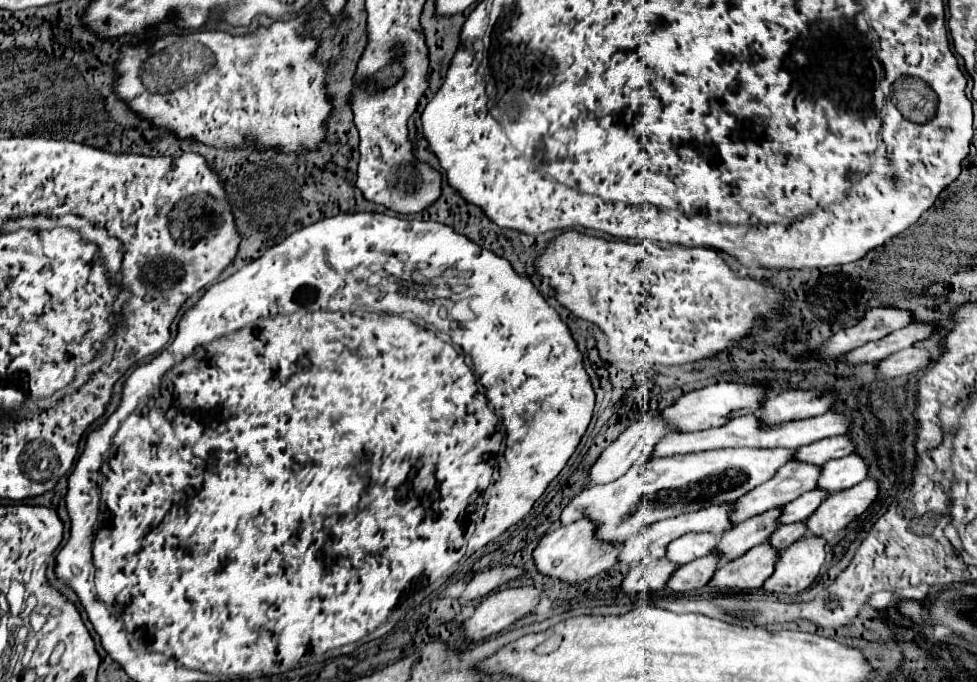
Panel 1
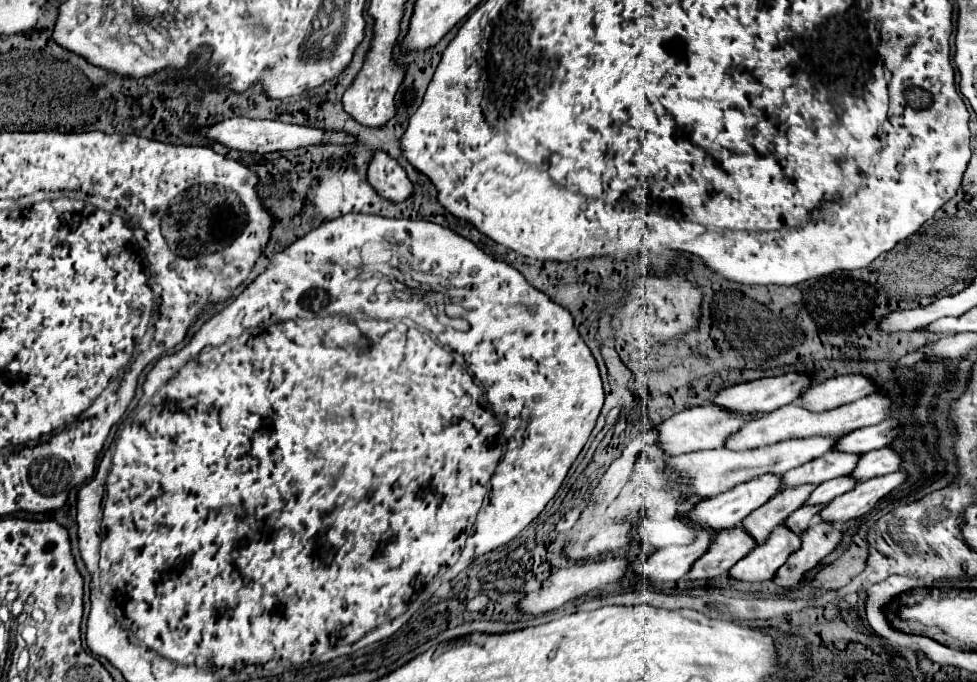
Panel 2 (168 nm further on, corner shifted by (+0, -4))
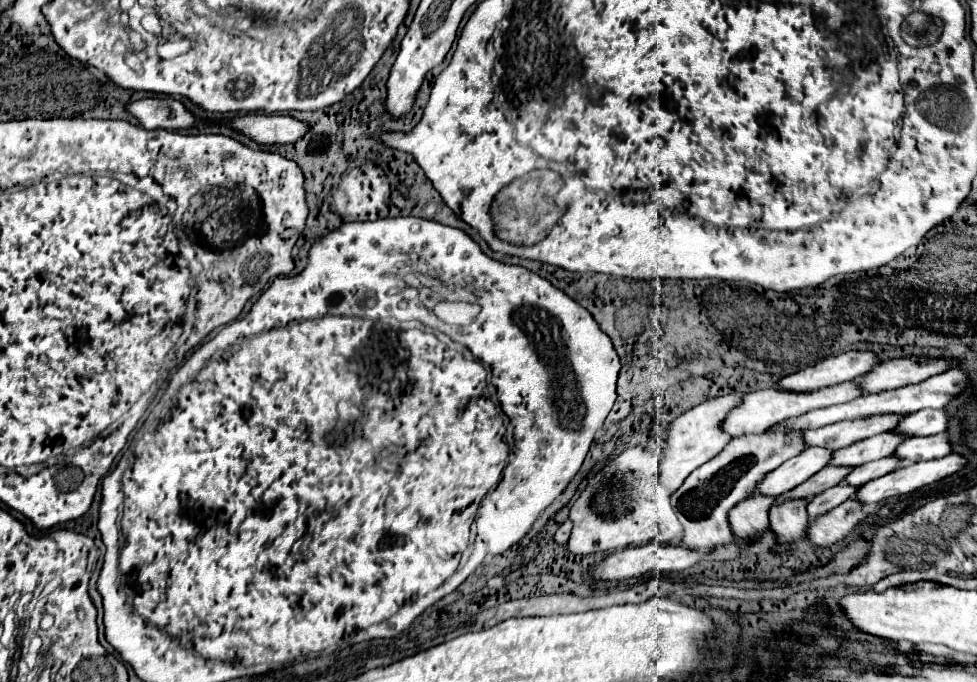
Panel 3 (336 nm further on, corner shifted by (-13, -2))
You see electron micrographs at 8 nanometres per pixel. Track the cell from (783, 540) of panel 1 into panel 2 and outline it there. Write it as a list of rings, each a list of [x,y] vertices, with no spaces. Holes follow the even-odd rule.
[[[801,505],[797,511],[793,511],[793,513],[787,517],[785,525],[787,525],[793,533],[801,535],[801,533],[807,529],[811,517],[815,517],[823,507],[825,507],[825,505]]]

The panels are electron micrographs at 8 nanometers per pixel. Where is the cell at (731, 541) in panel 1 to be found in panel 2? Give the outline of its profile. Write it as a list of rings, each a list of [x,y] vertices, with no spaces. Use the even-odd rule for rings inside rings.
[[[799,485],[779,491],[765,505],[751,511],[743,519],[743,527],[755,537],[757,543],[763,543],[779,523],[783,523],[795,509],[799,509],[799,505],[803,505],[809,499],[813,489],[815,485]]]

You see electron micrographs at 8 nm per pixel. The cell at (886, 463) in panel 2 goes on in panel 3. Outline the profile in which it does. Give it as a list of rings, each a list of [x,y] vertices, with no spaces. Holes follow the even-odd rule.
[[[946,433],[938,435],[928,435],[928,437],[908,437],[904,439],[896,451],[894,457],[906,463],[916,463],[916,461],[930,461],[930,459],[940,459],[950,453],[950,441]]]

